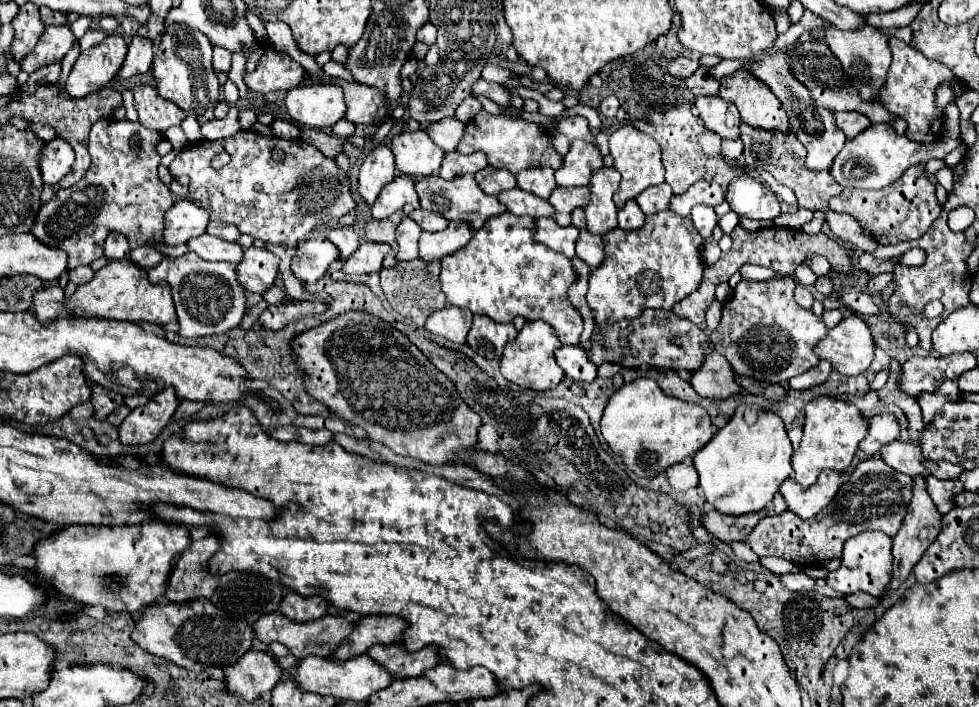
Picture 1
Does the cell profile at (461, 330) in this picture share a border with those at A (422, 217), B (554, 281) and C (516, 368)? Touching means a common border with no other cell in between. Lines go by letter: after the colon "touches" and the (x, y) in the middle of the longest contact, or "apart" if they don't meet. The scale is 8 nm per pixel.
A: apart
B: touches (461, 307)
C: apart

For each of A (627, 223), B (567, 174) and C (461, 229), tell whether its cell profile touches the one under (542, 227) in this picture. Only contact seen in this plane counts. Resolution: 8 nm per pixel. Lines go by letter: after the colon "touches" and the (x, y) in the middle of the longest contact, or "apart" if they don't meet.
A: apart
B: apart
C: apart

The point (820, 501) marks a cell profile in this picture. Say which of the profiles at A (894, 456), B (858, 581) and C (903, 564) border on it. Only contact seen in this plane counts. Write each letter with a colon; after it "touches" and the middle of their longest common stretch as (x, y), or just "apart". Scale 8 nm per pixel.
A: apart
B: apart
C: apart

